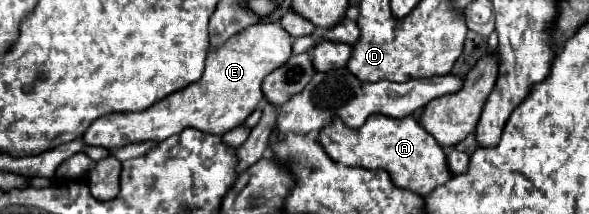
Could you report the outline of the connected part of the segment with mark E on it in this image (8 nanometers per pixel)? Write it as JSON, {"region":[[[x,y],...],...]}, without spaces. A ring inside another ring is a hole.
{"region":[[[256,23],[244,31],[232,35],[224,45],[210,49],[206,57],[206,69],[200,81],[188,85],[188,89],[176,91],[170,97],[154,103],[148,111],[132,115],[106,115],[96,119],[82,135],[84,145],[118,149],[130,143],[164,141],[170,135],[178,135],[192,127],[210,135],[224,135],[242,125],[246,117],[256,111],[264,99],[262,81],[276,67],[284,65],[292,55],[292,37],[280,27],[280,23]]]}

